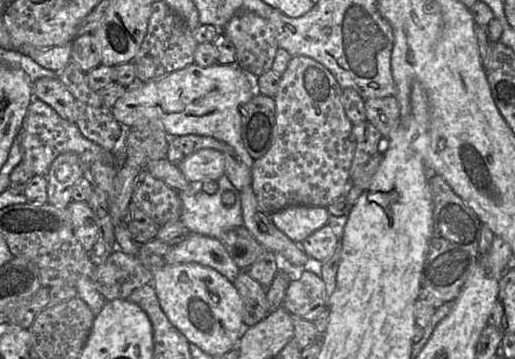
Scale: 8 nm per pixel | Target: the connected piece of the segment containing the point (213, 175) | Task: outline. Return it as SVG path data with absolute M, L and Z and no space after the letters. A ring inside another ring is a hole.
M204 148L187 156L178 168L189 182L217 181L225 174L225 158L218 150Z

